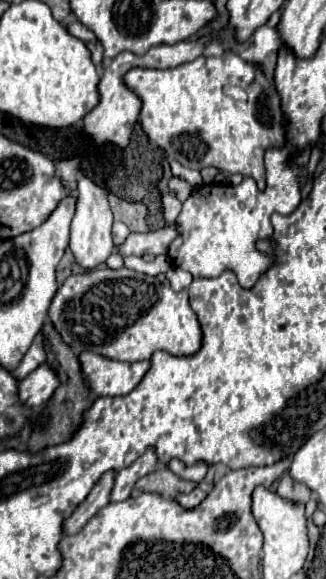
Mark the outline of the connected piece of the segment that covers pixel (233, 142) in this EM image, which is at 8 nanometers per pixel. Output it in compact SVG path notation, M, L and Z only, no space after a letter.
M228 51L224 57L198 57L172 69L130 69L124 85L142 101L140 125L148 139L188 169L216 167L254 177L264 189L264 149L284 143L280 97L274 81L252 63Z

